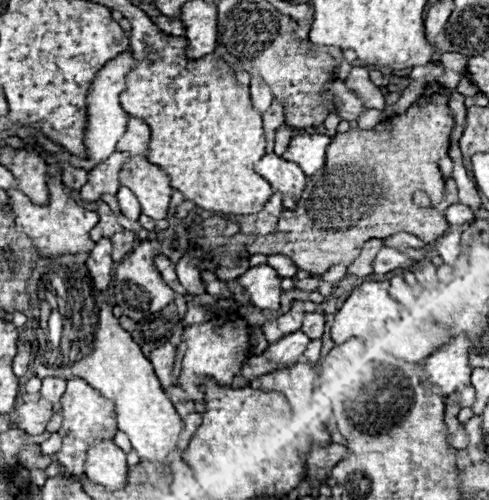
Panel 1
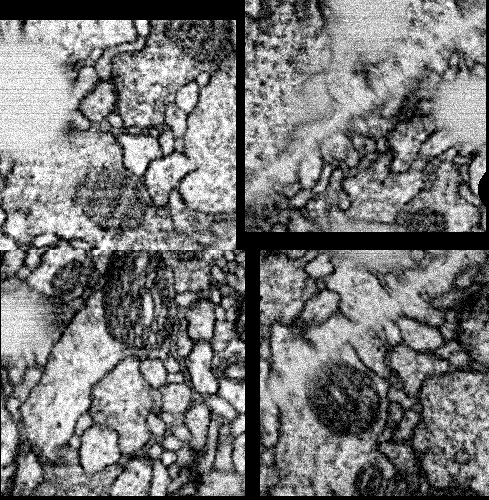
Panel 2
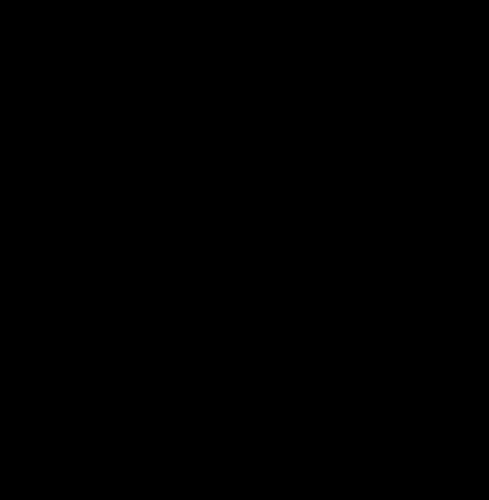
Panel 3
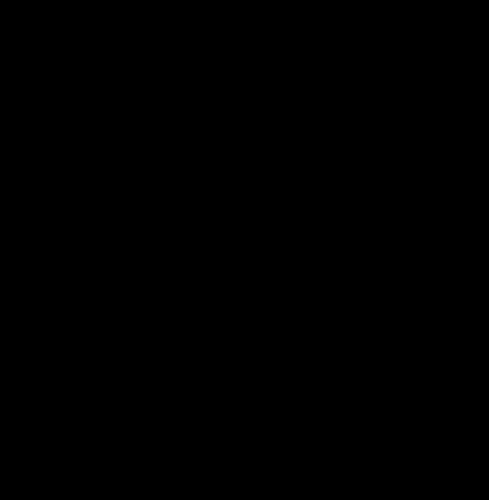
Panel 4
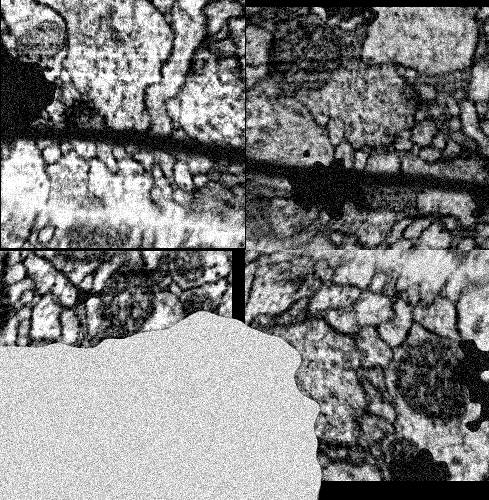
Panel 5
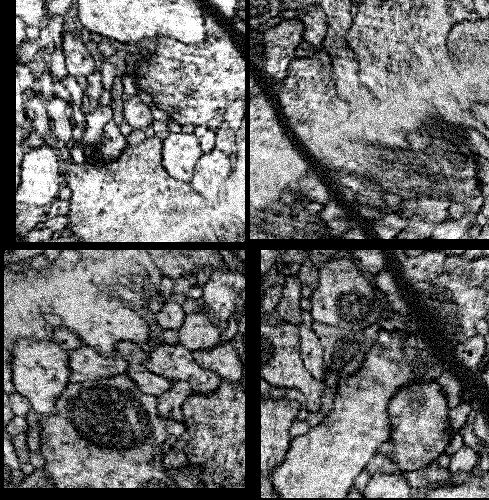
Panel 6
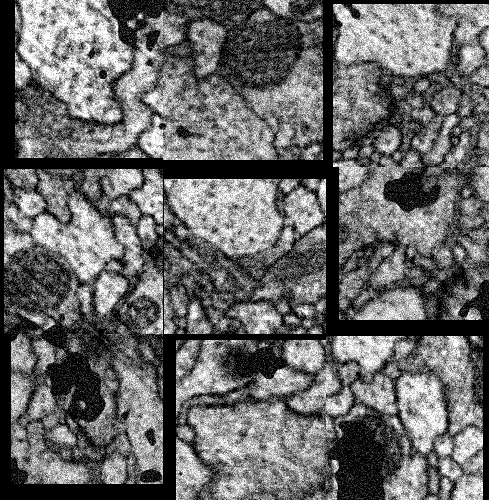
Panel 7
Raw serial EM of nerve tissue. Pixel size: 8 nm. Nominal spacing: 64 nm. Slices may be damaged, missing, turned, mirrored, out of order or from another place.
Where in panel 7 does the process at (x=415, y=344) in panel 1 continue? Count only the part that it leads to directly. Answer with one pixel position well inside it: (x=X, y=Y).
(x=380, y=397)

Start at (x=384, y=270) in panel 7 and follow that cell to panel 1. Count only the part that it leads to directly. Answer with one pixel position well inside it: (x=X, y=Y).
(x=388, y=261)

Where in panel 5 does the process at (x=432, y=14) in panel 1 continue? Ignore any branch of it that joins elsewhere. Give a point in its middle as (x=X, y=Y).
(x=483, y=77)

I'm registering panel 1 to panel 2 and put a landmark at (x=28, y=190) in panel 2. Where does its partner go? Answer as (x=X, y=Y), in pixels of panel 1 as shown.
(x=421, y=188)

